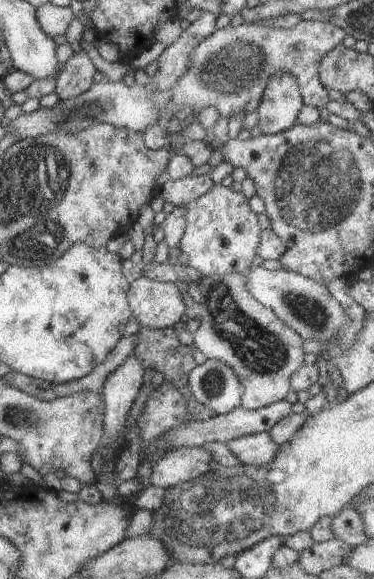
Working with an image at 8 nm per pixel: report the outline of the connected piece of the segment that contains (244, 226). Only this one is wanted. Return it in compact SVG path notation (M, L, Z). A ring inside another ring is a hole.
M214 183L208 193L185 206L187 228L180 248L184 255L188 255L187 265L199 271L202 277L234 271L246 276L253 265L262 231L248 200L241 192Z

